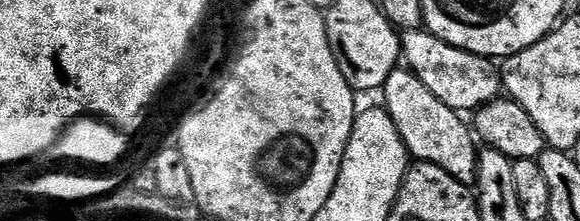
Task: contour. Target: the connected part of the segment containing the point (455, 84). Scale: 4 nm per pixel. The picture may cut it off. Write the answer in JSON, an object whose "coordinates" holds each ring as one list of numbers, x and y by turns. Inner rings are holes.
{"coordinates":[[428,29,406,30,401,34,401,56,404,65,433,95,439,96,447,108,458,112,476,112,502,93,501,76,492,61,478,54,455,48,430,34]]}

